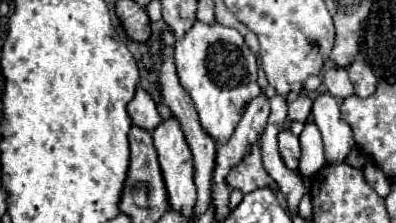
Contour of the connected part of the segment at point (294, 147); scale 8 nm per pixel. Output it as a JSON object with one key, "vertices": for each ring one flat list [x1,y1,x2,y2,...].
{"vertices":[[282,130,278,136,278,146,280,146,280,156,284,164,290,170,298,170,298,160,300,160,300,140,288,130]]}

